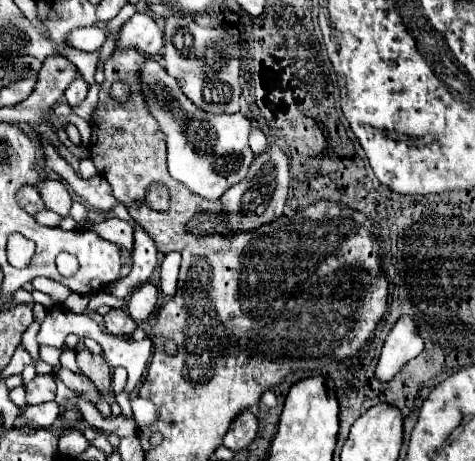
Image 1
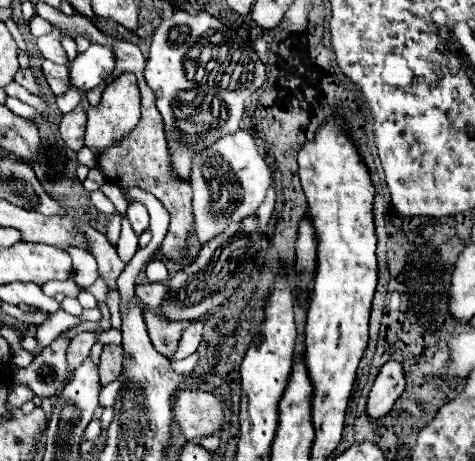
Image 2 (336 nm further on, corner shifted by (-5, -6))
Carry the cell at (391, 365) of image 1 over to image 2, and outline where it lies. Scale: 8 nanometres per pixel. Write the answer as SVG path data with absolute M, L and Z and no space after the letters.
M387 362L375 382L373 382L373 388L369 392L369 398L367 398L367 416L375 422L379 418L383 418L385 414L391 412L395 400L401 396L405 388L405 374L403 374L403 368L401 364L397 362Z

